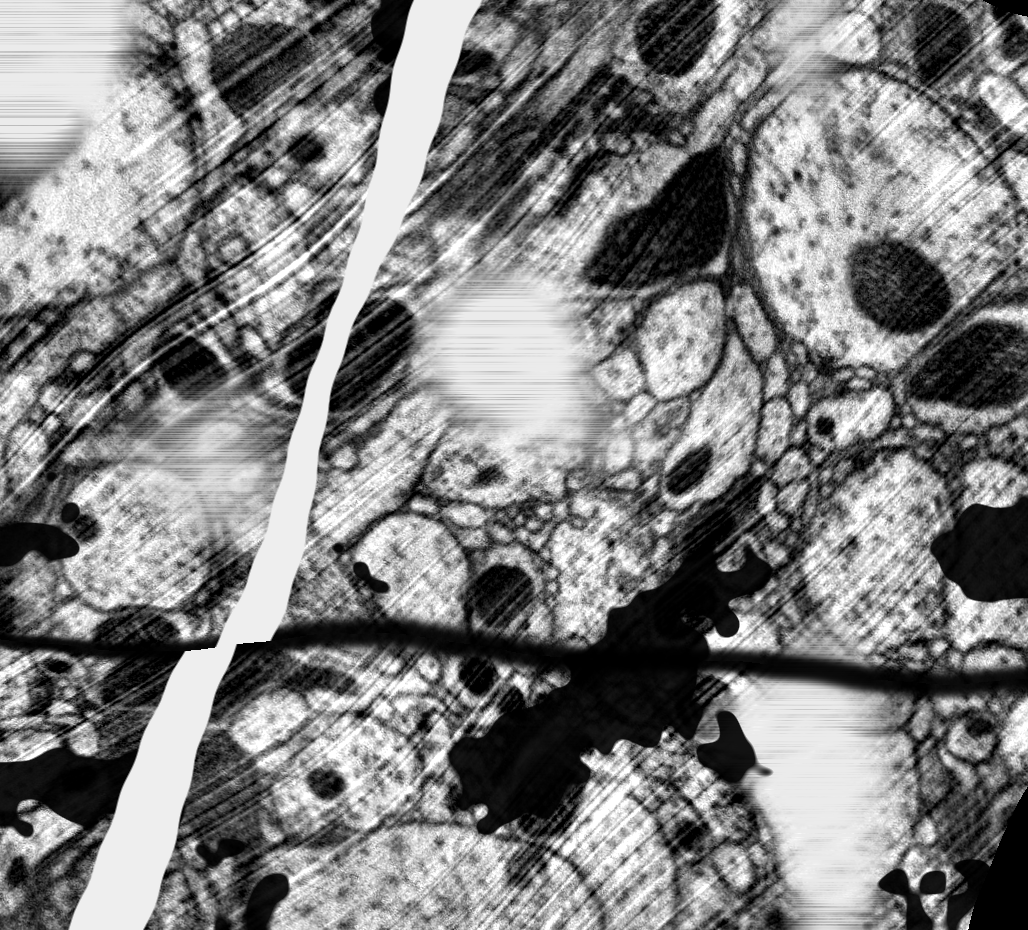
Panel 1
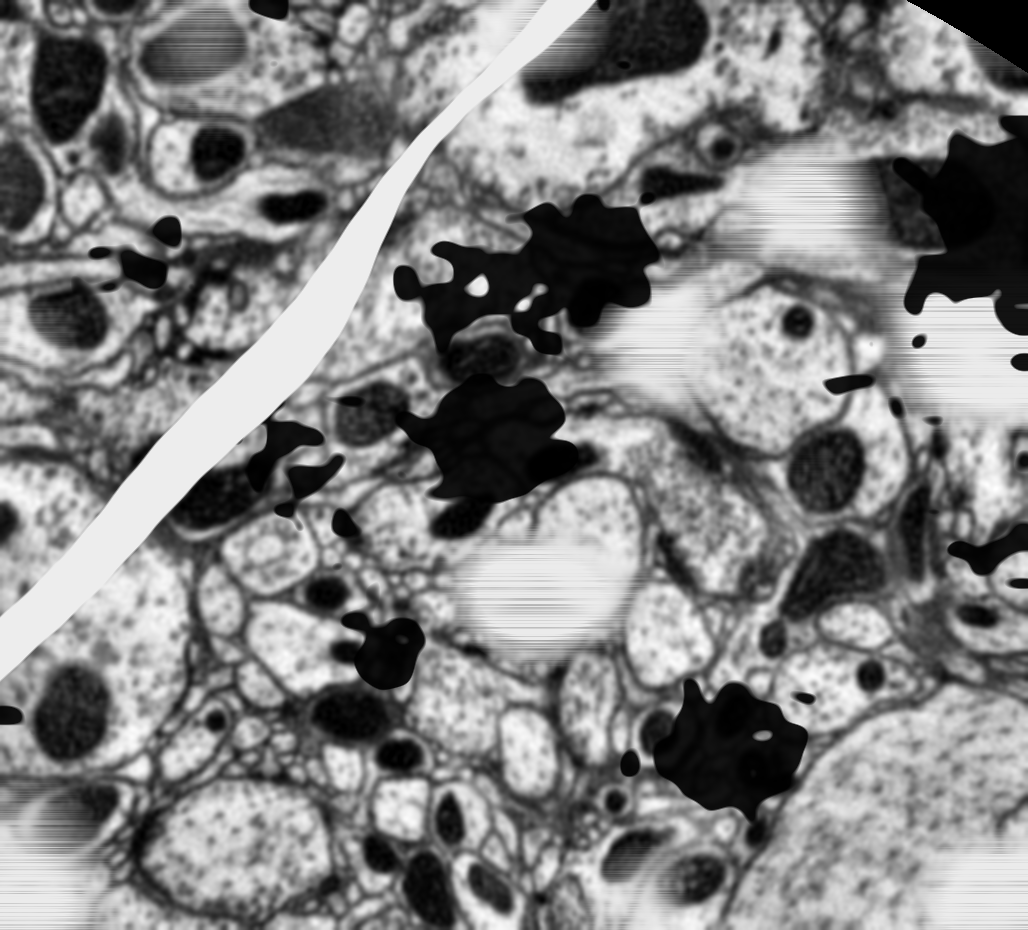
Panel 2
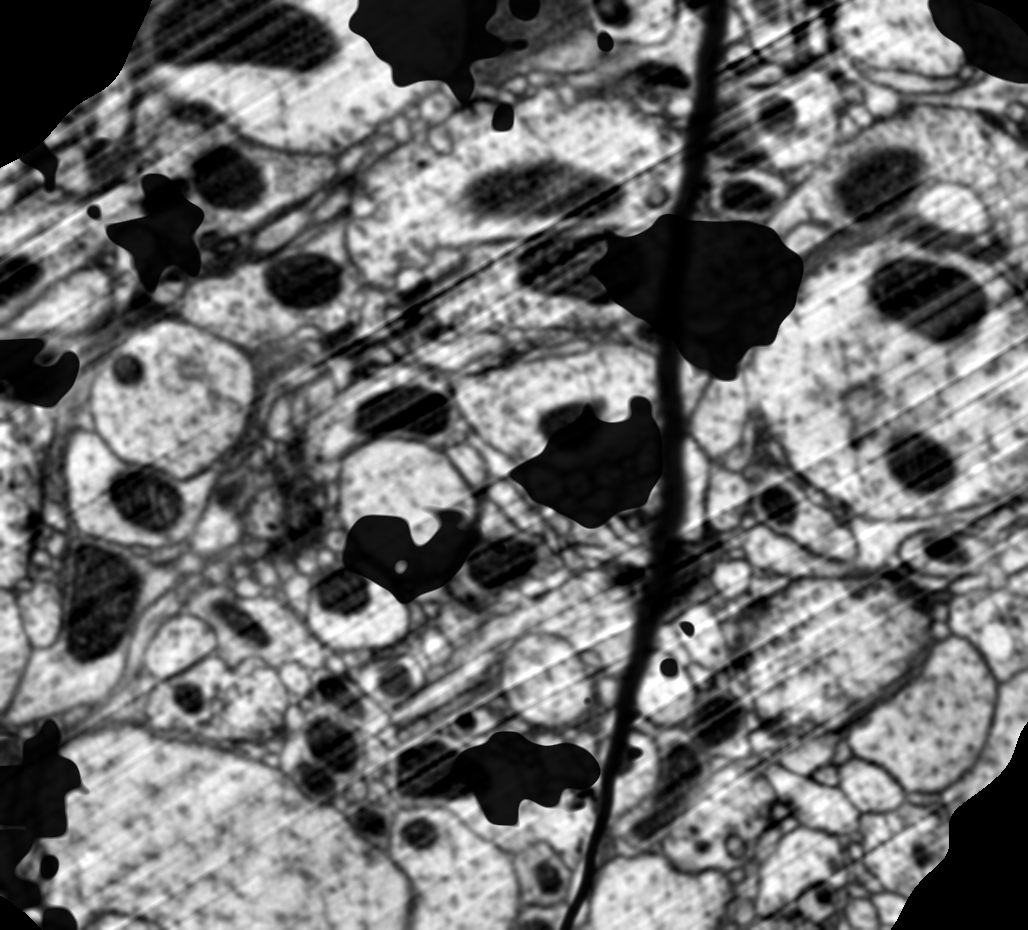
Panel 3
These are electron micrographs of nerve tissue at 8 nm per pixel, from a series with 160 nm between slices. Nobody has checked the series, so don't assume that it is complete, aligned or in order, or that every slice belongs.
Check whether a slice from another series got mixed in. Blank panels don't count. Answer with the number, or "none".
none

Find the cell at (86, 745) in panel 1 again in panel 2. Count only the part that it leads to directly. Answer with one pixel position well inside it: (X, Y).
(967, 574)

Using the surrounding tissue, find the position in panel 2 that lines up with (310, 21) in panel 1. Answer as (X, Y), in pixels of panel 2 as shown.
(257, 115)

